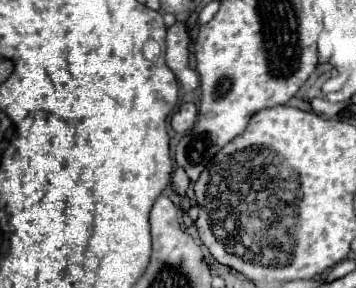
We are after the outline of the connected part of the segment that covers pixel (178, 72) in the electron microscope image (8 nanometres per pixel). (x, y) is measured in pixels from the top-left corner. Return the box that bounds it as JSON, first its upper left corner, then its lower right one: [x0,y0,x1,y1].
[166,22,198,92]

